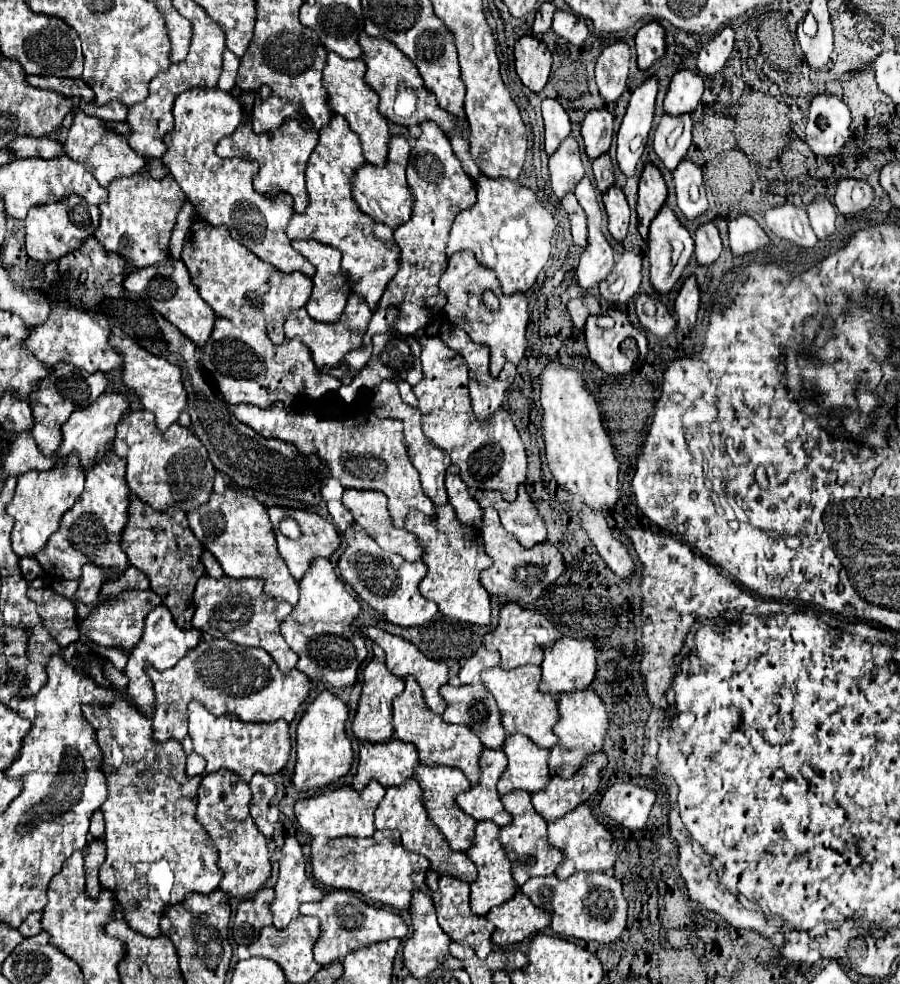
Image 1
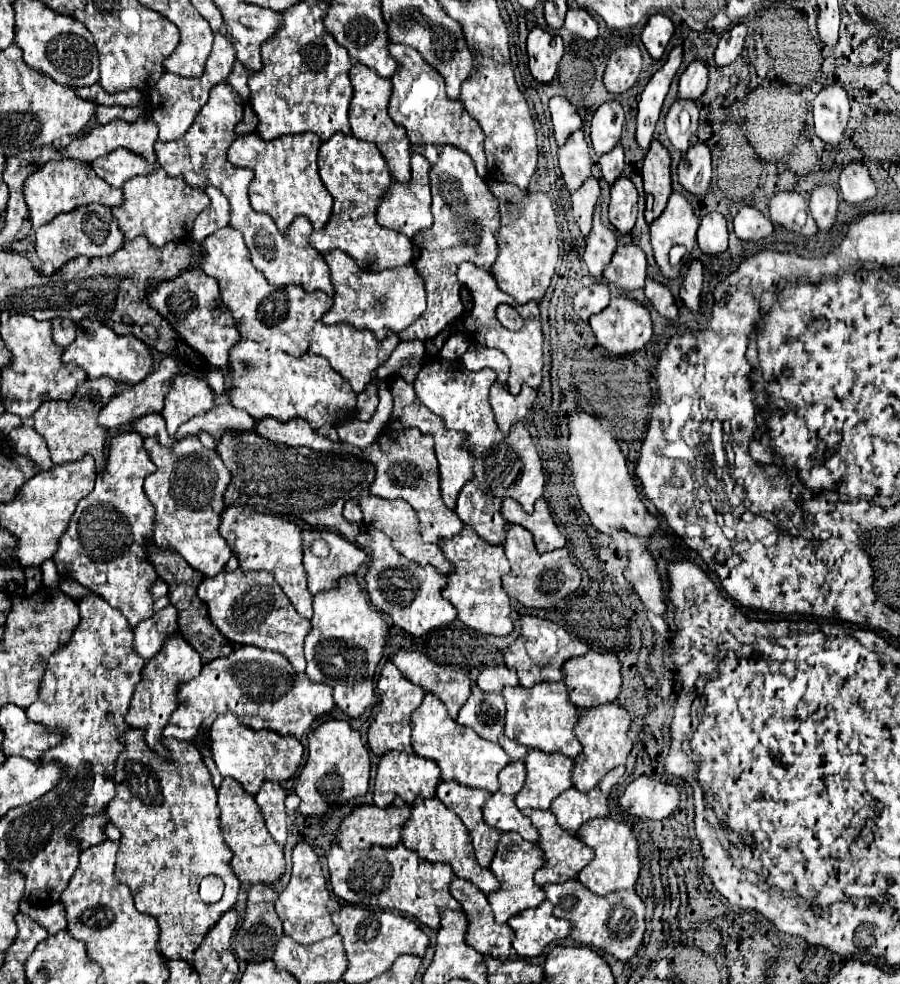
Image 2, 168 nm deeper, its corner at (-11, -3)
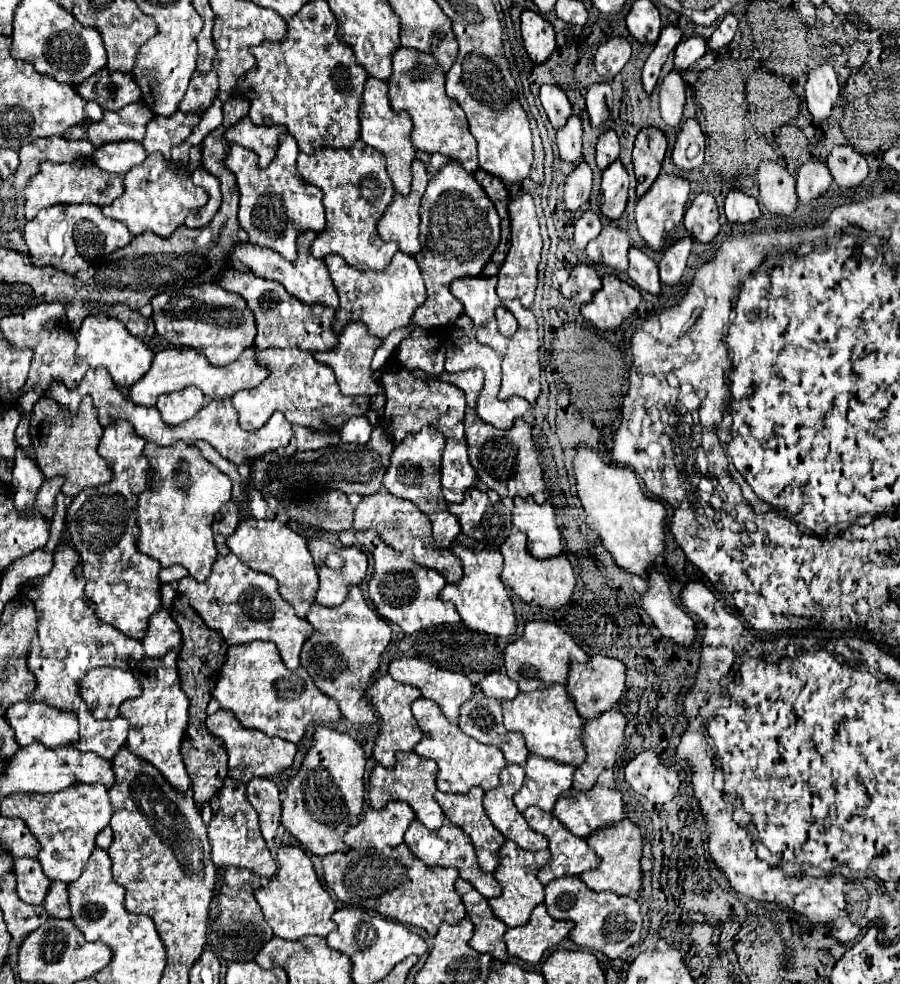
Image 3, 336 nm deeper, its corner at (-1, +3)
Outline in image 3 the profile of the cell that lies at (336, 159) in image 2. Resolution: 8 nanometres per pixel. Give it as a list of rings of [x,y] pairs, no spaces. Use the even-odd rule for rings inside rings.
[[[358,139],[350,149],[320,149],[314,155],[300,153],[298,155],[298,171],[306,183],[320,187],[324,193],[322,203],[326,209],[326,229],[322,233],[318,233],[316,241],[312,243],[312,255],[316,259],[324,259],[326,255],[336,253],[336,255],[344,257],[344,261],[348,265],[352,265],[360,271],[382,271],[384,267],[388,267],[394,253],[398,251],[398,245],[382,241],[376,231],[378,219],[384,215],[384,211],[388,209],[388,205],[392,203],[392,197],[394,197],[394,185],[386,173],[384,155]]]

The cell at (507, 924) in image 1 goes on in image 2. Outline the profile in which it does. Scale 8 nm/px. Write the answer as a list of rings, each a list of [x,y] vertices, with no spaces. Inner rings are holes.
[[[542,901],[538,907],[510,917],[508,925],[514,931],[512,947],[520,957],[536,957],[544,951],[546,945],[568,937],[572,929],[570,923],[556,919],[552,909],[554,907],[550,901]]]

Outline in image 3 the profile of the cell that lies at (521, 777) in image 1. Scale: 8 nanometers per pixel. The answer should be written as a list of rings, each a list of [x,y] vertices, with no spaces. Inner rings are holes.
[[[530,755],[524,769],[526,781],[514,797],[518,811],[524,811],[528,807],[552,811],[560,793],[572,787],[572,775],[576,767]]]

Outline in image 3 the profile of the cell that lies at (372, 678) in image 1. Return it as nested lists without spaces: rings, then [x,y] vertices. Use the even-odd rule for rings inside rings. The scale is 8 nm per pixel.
[[[390,675],[380,677],[368,691],[368,699],[372,703],[372,707],[378,711],[380,719],[382,719],[382,731],[378,735],[376,747],[374,747],[374,759],[384,765],[384,767],[392,767],[396,765],[396,753],[398,751],[414,751],[414,747],[420,743],[420,727],[416,725],[416,719],[412,715],[412,703],[420,697],[420,689],[412,687],[412,685],[404,685],[394,681]]]

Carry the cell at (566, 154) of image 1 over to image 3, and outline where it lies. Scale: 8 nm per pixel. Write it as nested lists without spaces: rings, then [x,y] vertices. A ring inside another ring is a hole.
[[[572,113],[566,121],[566,125],[562,129],[558,129],[556,133],[556,143],[558,143],[558,151],[560,157],[564,161],[576,163],[582,157],[582,119],[580,115]]]

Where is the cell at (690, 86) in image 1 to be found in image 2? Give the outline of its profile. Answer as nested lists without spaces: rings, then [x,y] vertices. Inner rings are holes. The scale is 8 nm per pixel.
[[[692,61],[680,77],[678,97],[698,101],[708,87],[708,69],[702,61]]]

